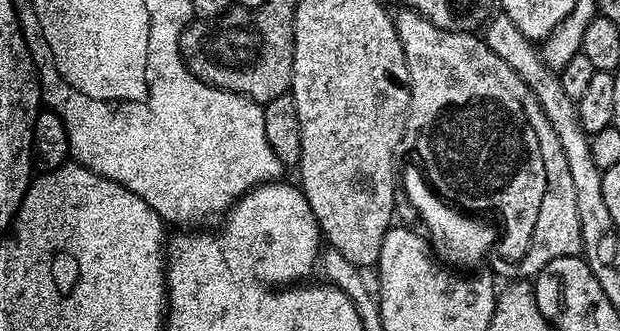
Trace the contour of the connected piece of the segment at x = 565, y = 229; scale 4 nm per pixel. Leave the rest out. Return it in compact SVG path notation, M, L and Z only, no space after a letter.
M532 95L531 98L526 98L526 110L530 110L530 124L532 129L536 132L536 140L540 140L540 156L544 159L544 174L560 174L558 178L552 178L552 182L560 180L560 194L556 194L556 200L552 200L552 240L542 240L544 234L548 232L540 232L534 230L532 232L532 244L528 244L528 254L522 258L519 265L518 278L522 280L533 280L538 277L538 273L542 271L544 264L548 264L557 258L564 256L578 256L582 253L582 233L580 232L580 215L576 209L576 192L572 185L572 172L568 169L568 160L564 157L564 148L560 148L560 136L556 136L556 131L553 130L552 124L548 120L548 116L544 116L544 112L540 108L540 104L536 100L536 96Z

